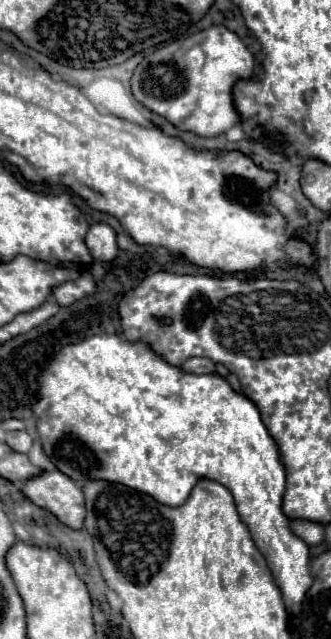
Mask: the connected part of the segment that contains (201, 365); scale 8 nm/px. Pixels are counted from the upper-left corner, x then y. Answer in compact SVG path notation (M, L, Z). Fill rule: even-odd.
M190 357L186 363L182 363L180 367L184 373L214 373L214 363L206 357Z

